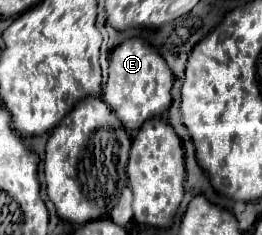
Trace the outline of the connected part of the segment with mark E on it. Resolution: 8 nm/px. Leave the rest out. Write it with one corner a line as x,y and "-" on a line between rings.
131,37
117,45
109,55
109,77
103,87
103,101
115,109
127,129
139,129
147,117
163,115
171,105
173,75
157,49
141,37

